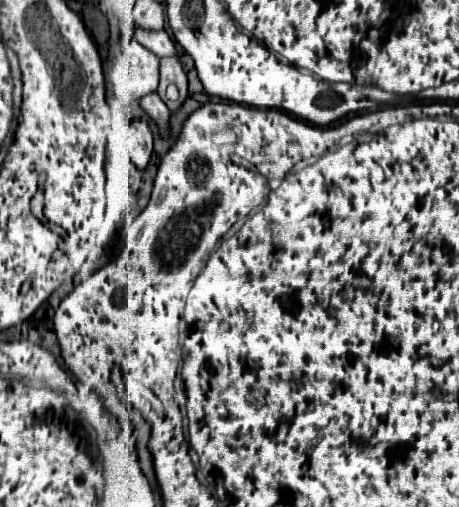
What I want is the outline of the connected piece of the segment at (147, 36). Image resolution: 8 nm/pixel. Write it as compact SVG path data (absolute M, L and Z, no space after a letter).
M136 25L136 31L134 31L134 37L138 43L142 43L146 49L152 49L154 55L158 57L166 57L166 55L176 55L176 49L174 49L174 43L172 39L166 35L164 29L160 31L154 31L154 29L142 29Z

